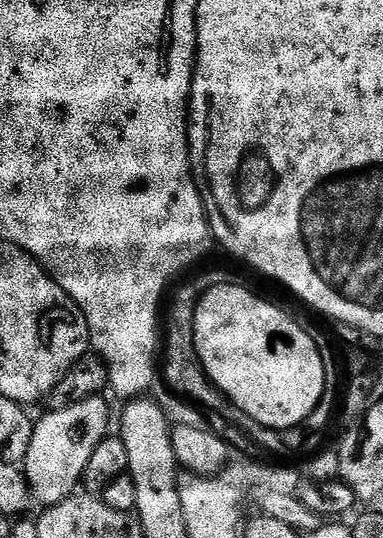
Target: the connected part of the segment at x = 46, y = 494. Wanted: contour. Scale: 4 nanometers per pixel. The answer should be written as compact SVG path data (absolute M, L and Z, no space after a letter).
M83 396L79 402L71 402L60 410L51 410L40 422L34 423L31 431L31 443L27 446L27 454L21 459L21 469L26 477L27 484L32 495L35 494L43 501L43 504L54 504L66 498L68 494L76 489L75 485L83 482L83 474L87 471L89 456L97 449L103 439L108 437L107 425L112 425L113 414L107 407L103 396Z

